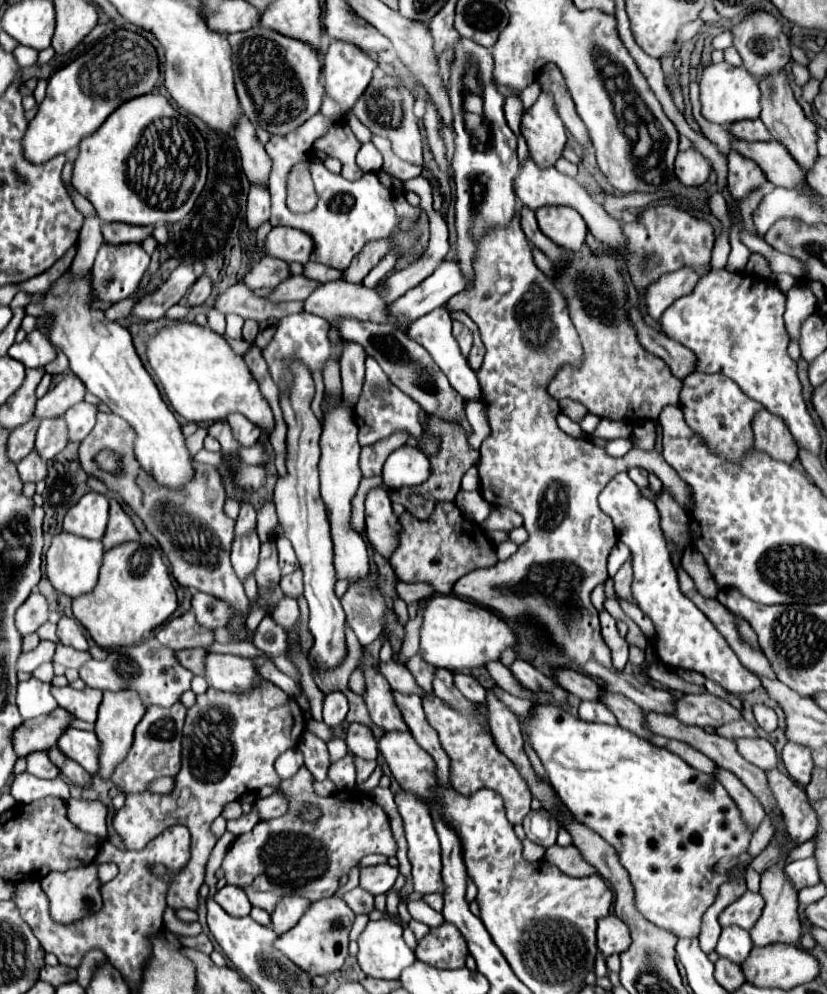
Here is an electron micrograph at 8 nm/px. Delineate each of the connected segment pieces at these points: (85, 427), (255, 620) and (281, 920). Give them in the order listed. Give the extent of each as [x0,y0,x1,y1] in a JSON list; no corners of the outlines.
[[66,403,96,441],[246,605,264,641],[272,895,310,935]]

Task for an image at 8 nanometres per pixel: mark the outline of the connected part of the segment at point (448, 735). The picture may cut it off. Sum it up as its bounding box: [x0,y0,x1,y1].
[424,695,530,823]

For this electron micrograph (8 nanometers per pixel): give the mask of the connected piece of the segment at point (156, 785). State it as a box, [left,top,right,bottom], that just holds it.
[148,777,174,793]

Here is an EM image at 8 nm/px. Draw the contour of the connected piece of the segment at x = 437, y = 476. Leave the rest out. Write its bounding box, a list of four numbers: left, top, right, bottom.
[390,417,480,519]

